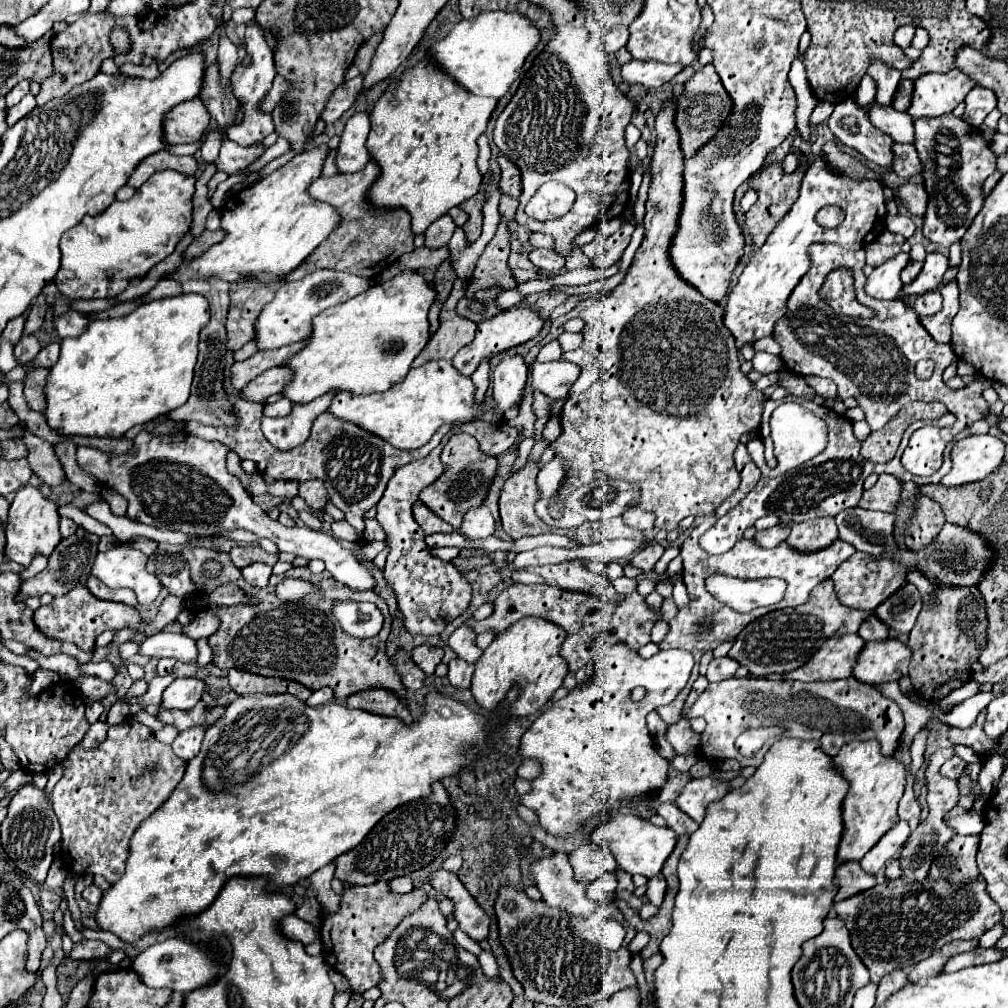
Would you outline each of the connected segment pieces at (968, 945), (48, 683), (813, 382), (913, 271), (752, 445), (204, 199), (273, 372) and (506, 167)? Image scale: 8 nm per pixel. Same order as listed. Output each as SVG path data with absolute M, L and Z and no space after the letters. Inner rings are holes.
M979 938L945 944L941 950L933 952L933 956L921 960L921 962L911 970L911 978L913 978L913 982L919 982L921 978L933 978L933 976L941 974L943 968L945 968L945 960L953 958L953 954L963 954L963 952L975 950L977 946L979 946Z
M38 668L33 674L30 695L48 690L60 681L59 675L51 670Z
M803 378L811 388L815 388L815 392L819 394L819 396L823 396L825 400L827 398L833 398L833 400L837 400L837 386L835 386L835 382L829 382L827 378Z
M909 262L907 266L905 266L905 270L901 272L901 280L903 280L903 284L907 284L907 282L913 282L915 278L917 278L917 274L921 272L921 262Z
M749 440L749 442L747 442L747 450L749 450L753 462L757 464L757 468L761 470L761 474L771 470L771 468L765 464L765 458L763 458L763 442L761 442L761 440Z
M207 164L207 168L203 170L201 178L197 180L197 190L193 196L193 224L191 224L191 236L197 238L201 236L201 232L205 230L205 220L209 216L209 212L213 210L209 196L207 196L207 182L211 180L211 176L217 172L215 164Z
M289 366L271 368L269 372L257 376L243 388L243 398L251 402L265 402L271 394L279 394L293 380L293 370Z
M499 156L497 158L499 162L499 168L501 168L501 180L499 180L499 186L501 186L501 192L511 196L511 198L519 198L519 170L505 158L505 156Z

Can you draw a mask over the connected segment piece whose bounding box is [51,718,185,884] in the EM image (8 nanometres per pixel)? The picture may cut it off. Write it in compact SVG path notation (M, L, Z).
M127 718L121 724L109 726L105 742L97 744L93 750L75 746L63 764L63 778L55 784L51 792L53 810L59 818L63 832L63 860L71 874L83 876L103 876L109 884L115 884L121 874L125 874L125 862L129 856L129 842L137 832L139 824L151 816L175 790L185 774L185 762L177 758L169 744L155 740L153 732L141 724L137 718Z

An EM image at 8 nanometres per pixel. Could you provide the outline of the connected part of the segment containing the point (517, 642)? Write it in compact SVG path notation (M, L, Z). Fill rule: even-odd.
M521 618L521 622L515 622L509 630L497 634L475 662L471 692L481 708L491 712L505 698L511 684L519 682L523 692L517 702L509 706L509 716L529 716L537 712L567 676L567 662L559 654L563 640L565 630L553 626L553 622L545 622L543 618Z

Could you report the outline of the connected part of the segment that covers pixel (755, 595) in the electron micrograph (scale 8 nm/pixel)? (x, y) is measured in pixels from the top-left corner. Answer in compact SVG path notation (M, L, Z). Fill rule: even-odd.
M709 576L707 590L723 604L737 612L751 612L759 606L777 604L785 594L785 582L779 578L767 580L737 580L729 576Z

